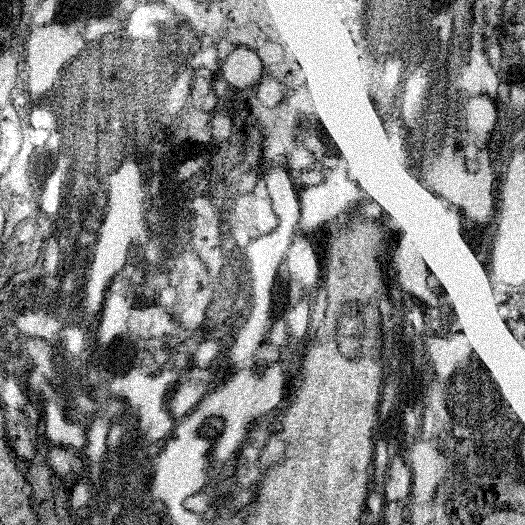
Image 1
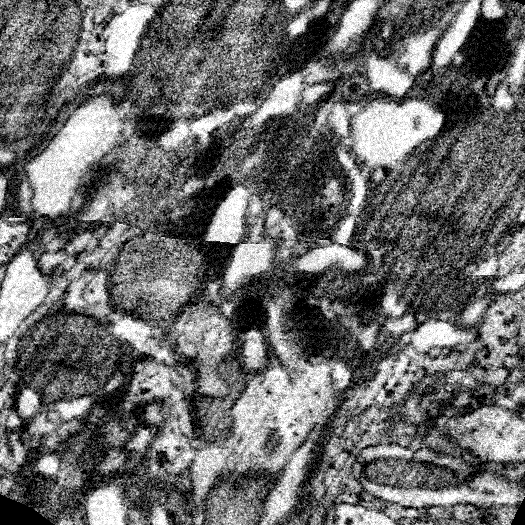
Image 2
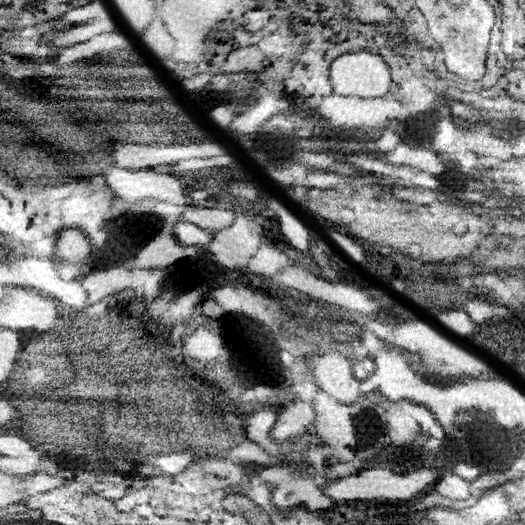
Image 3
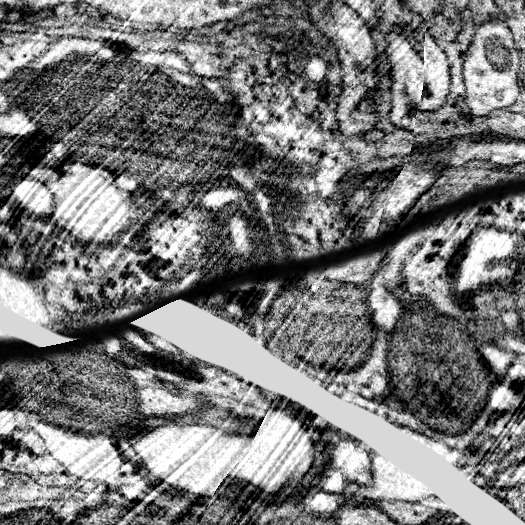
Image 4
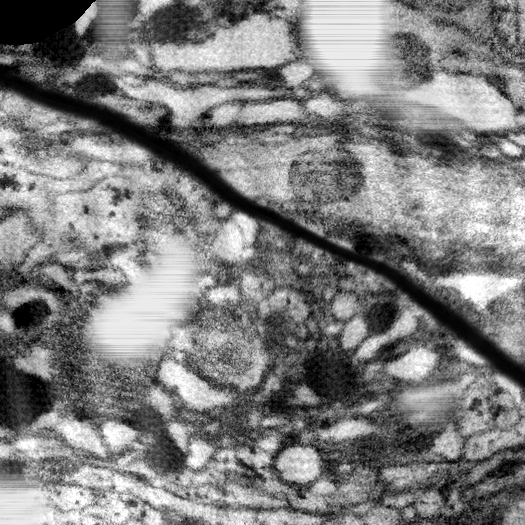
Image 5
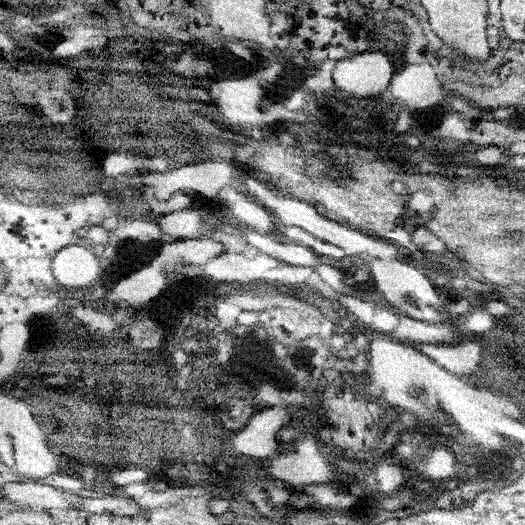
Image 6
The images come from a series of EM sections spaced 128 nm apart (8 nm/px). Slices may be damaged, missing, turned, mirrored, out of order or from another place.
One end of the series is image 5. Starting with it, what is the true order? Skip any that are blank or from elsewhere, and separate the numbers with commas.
5, 1, 6, 3, 2, 4

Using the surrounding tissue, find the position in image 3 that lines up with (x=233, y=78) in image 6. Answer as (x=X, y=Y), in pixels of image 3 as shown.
(x=228, y=103)

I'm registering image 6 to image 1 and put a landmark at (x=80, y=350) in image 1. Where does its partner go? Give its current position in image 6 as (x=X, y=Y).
(x=346, y=421)

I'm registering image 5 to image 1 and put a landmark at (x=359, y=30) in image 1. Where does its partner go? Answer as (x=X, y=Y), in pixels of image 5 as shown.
(x=44, y=178)

